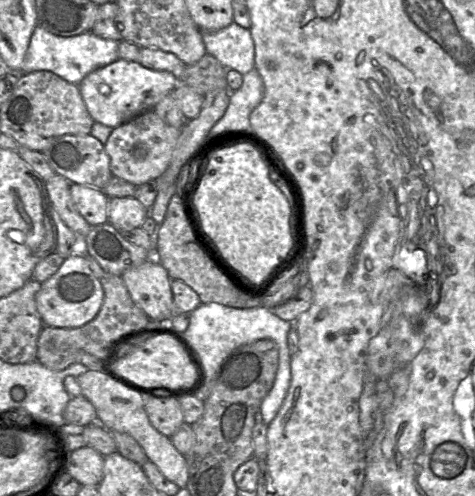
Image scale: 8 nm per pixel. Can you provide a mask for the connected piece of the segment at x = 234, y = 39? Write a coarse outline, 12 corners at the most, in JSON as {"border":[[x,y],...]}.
{"border":[[233,21],[201,30],[207,53],[227,69],[255,68],[250,29]]}

